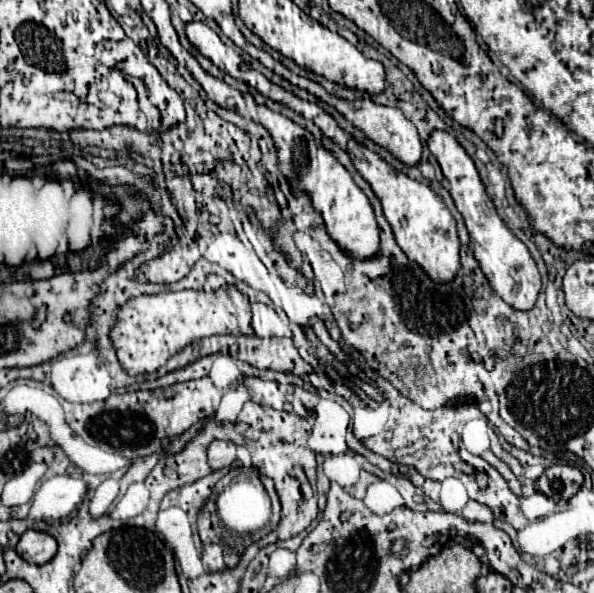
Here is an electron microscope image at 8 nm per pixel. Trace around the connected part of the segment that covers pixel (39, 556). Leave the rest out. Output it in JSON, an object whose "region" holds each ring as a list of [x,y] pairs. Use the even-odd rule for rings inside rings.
{"region":[[[26,530],[16,546],[16,552],[32,562],[32,564],[44,564],[48,560],[54,558],[56,554],[56,540],[48,534],[48,532],[40,532],[40,530]]]}

